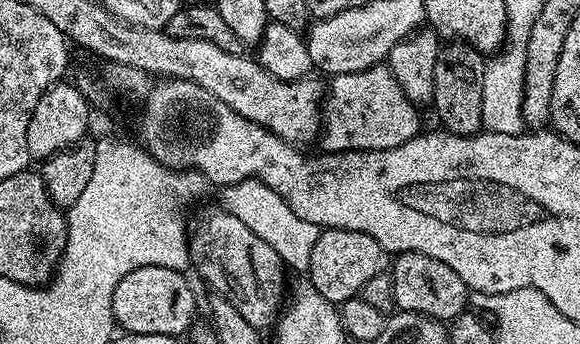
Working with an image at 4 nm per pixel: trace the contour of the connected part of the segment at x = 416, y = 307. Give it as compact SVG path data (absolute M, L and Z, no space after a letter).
M402 251L394 259L397 260L394 263L392 260L391 274L395 304L400 310L429 315L432 319L442 321L452 321L466 310L471 292L459 277L459 273L451 269L451 265L445 265L443 261L435 261L435 257L427 257L414 251Z

